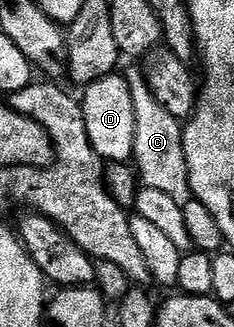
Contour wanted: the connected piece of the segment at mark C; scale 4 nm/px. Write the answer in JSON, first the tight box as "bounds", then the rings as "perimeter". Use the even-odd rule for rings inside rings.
{"bounds":[123,65,193,205],"perimeter":[[[138,65],[124,70],[123,76],[128,80],[135,109],[133,164],[142,185],[165,192],[180,205],[191,202],[193,197],[189,182],[189,170],[186,168],[185,162],[184,129],[180,119],[171,116],[151,96],[149,85],[145,80],[145,73]]]}

